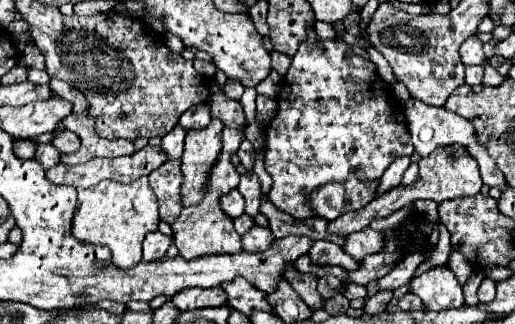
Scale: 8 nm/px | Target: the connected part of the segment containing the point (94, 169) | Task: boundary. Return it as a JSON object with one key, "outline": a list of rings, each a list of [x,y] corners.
{"outline":[[[147,145],[145,149],[141,151],[135,151],[133,155],[127,155],[127,157],[115,157],[115,159],[91,159],[83,165],[63,165],[63,163],[57,163],[55,167],[47,169],[45,171],[45,177],[55,183],[55,185],[73,185],[73,187],[91,187],[91,185],[97,185],[99,181],[103,179],[113,179],[113,181],[119,181],[119,183],[131,183],[143,175],[149,175],[151,171],[155,171],[157,167],[161,167],[165,161],[167,161],[167,153],[161,149],[161,147],[151,147]]]}

